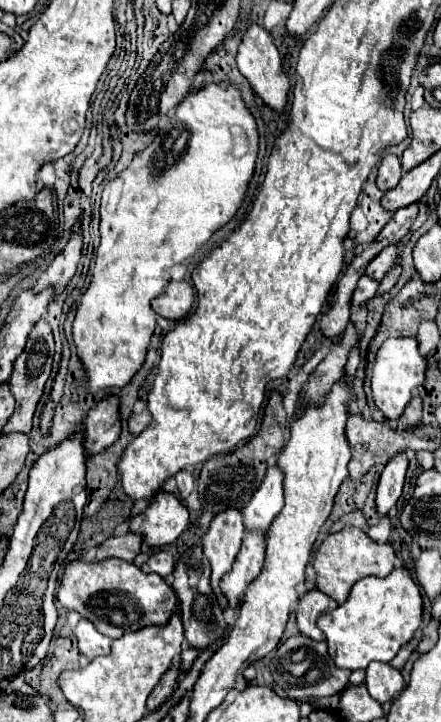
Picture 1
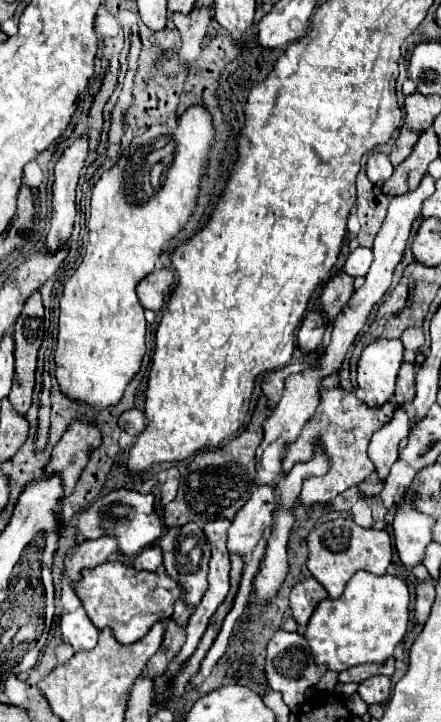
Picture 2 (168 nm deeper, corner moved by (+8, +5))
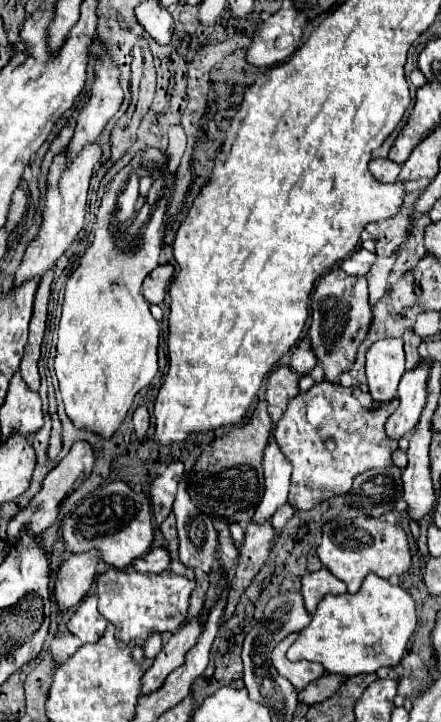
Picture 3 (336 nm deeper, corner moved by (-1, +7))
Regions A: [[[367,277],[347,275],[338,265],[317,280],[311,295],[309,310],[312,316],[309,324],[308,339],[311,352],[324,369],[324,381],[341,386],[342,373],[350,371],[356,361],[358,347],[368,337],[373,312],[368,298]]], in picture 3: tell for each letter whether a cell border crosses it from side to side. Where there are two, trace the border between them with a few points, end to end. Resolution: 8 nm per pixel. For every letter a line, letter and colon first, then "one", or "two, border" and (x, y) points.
A: one

